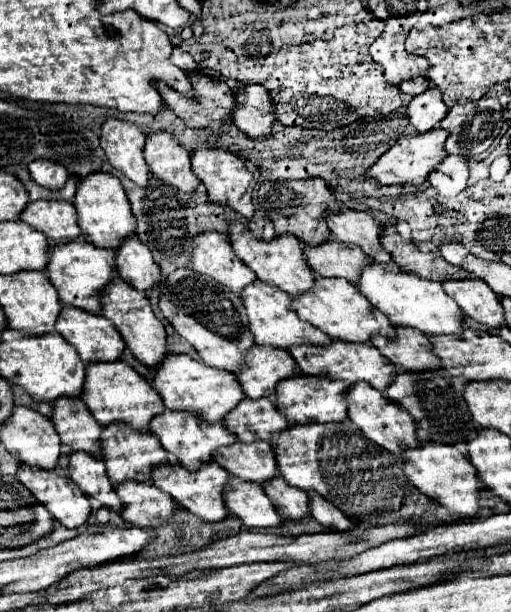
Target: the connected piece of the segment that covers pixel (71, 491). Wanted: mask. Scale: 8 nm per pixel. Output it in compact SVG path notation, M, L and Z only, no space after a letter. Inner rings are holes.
M20 466L16 478L66 528L80 528L90 518L88 496L64 474Z

